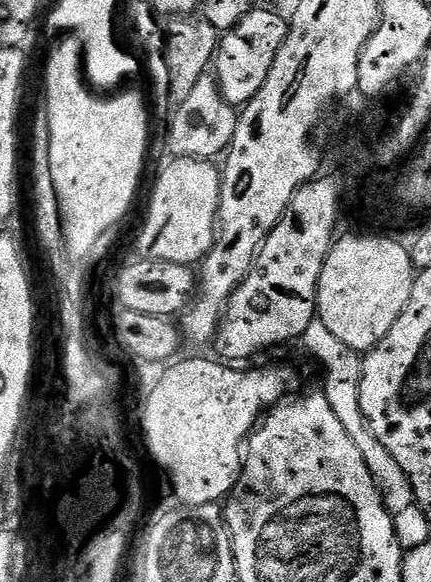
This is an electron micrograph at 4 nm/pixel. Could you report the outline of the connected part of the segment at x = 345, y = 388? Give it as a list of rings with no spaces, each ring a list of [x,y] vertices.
[[[319,320],[312,322],[310,328],[306,328],[302,345],[324,365],[325,378],[322,393],[326,396],[326,400],[330,400],[330,408],[334,408],[334,416],[338,416],[338,420],[342,424],[342,428],[346,428],[350,440],[354,440],[358,452],[362,452],[362,460],[366,460],[366,468],[370,468],[372,479],[376,481],[376,487],[380,490],[384,506],[393,516],[413,506],[414,495],[411,480],[406,476],[406,472],[402,472],[402,468],[398,468],[398,460],[394,460],[394,456],[390,456],[390,452],[386,452],[386,448],[382,448],[382,444],[376,439],[374,432],[370,432],[366,416],[362,416],[362,404],[360,403],[361,355],[346,344],[342,344],[342,340],[338,340],[338,336],[334,336],[334,332],[330,332],[330,328],[326,328],[326,324]]]

